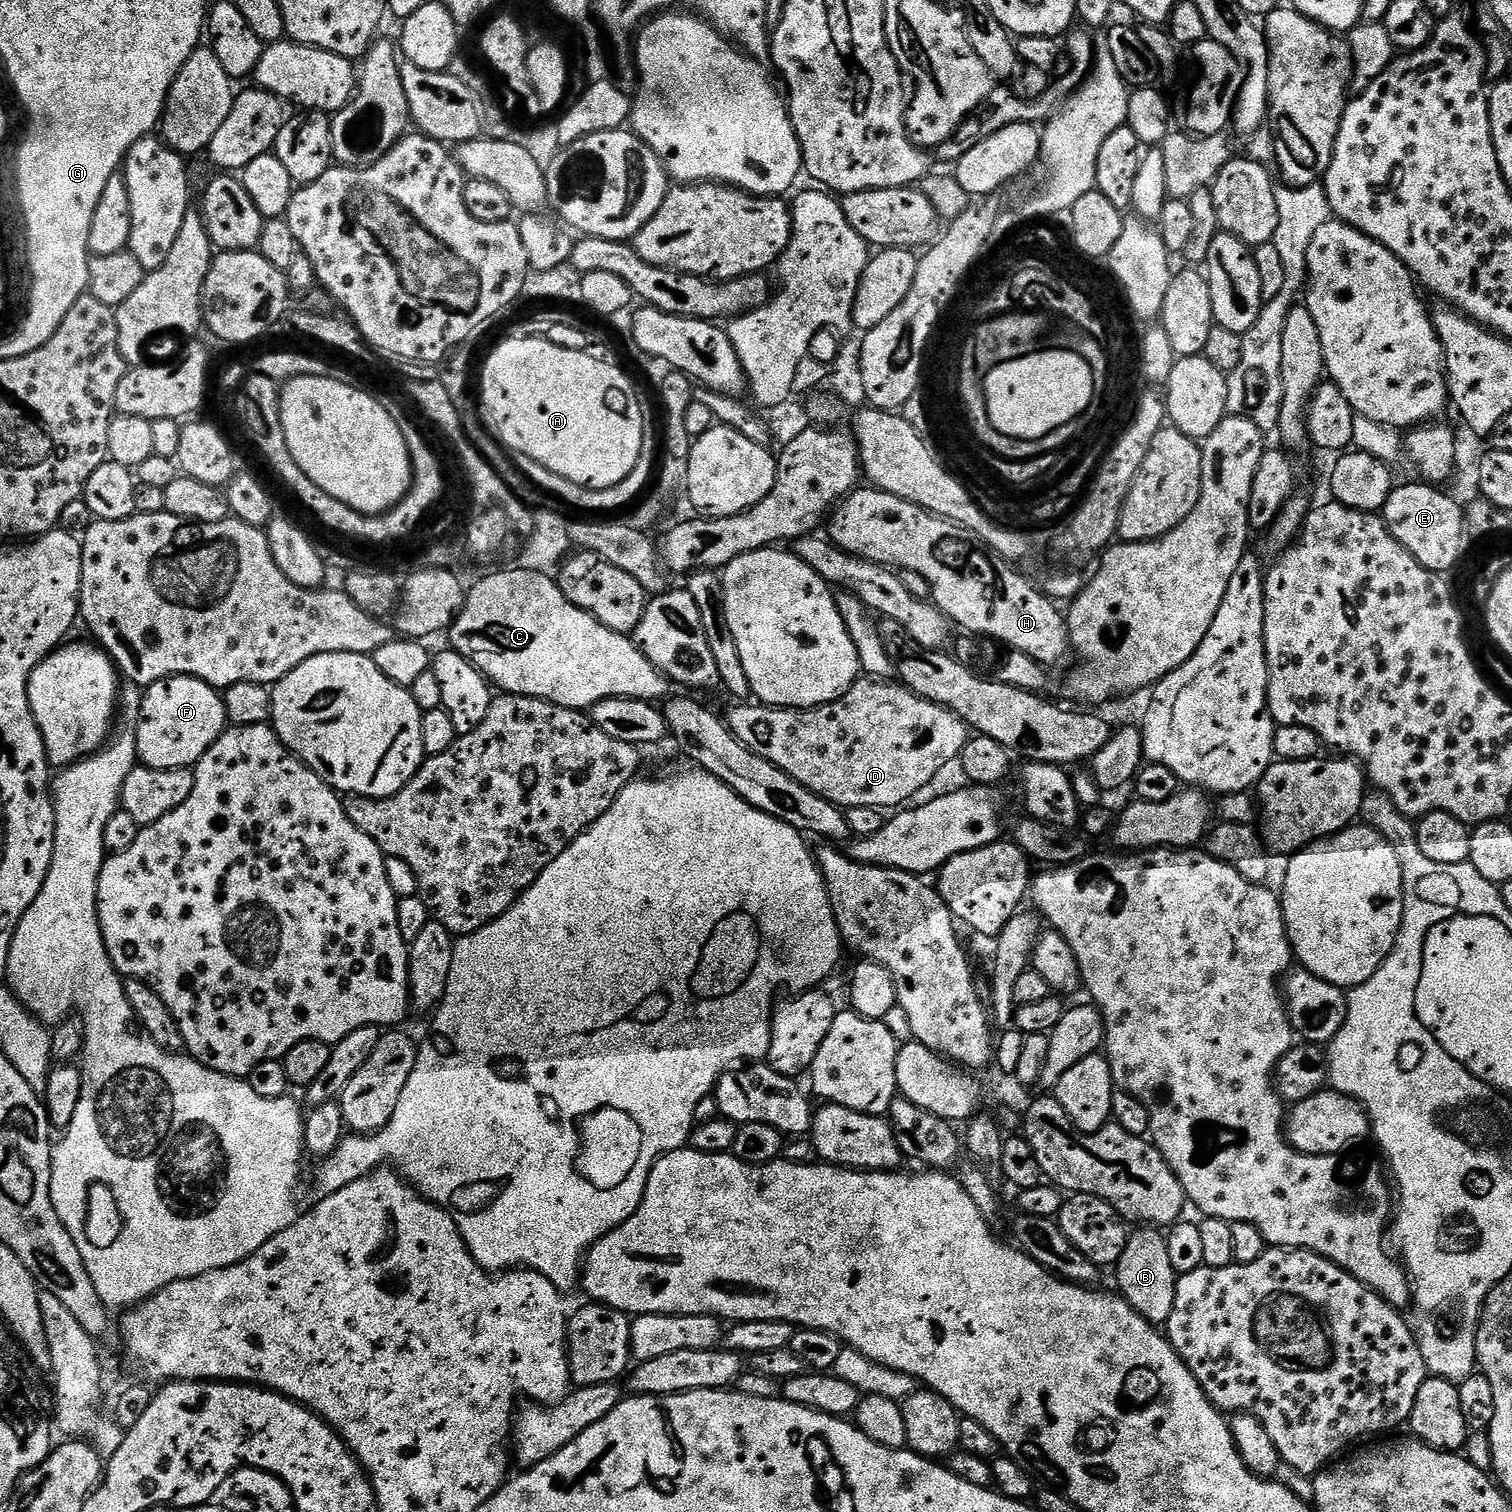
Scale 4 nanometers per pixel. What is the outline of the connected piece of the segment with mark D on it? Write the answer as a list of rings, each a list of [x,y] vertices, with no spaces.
[[[860,678],[837,700],[803,710],[740,702],[737,708],[729,710],[726,723],[738,742],[754,750],[754,754],[774,762],[774,766],[790,774],[794,782],[806,786],[806,790],[826,798],[830,803],[839,804],[845,810],[854,806],[874,806],[888,810],[891,804],[903,805],[915,801],[915,796],[951,760],[952,763],[959,761],[960,751],[970,739],[970,729],[964,719],[949,708],[922,699],[905,688],[903,683],[888,683],[892,682],[880,678]]]

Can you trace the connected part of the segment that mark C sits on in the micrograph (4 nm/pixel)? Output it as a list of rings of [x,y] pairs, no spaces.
[[[513,566],[509,572],[492,572],[489,576],[484,576],[476,585],[467,589],[462,610],[457,614],[456,621],[452,627],[447,629],[446,636],[452,639],[451,647],[460,652],[487,678],[499,691],[504,694],[514,696],[533,696],[539,700],[548,700],[552,704],[557,704],[563,708],[575,708],[577,710],[591,709],[592,705],[609,700],[615,696],[626,696],[630,700],[646,700],[649,702],[660,702],[669,695],[670,681],[668,677],[663,676],[658,669],[653,666],[642,654],[642,650],[636,645],[635,639],[629,638],[625,633],[615,632],[602,622],[598,622],[588,612],[582,611],[578,606],[574,606],[562,594],[559,583],[553,577],[546,574],[535,573],[534,570],[522,569],[519,566]]]

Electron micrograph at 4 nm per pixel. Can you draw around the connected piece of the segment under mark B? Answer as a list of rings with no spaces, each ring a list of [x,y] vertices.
[[[1140,1228],[1136,1231],[1129,1235],[1126,1250],[1114,1270],[1120,1286],[1118,1290],[1140,1316],[1160,1326],[1167,1323],[1172,1313],[1178,1277],[1170,1263],[1165,1235],[1154,1228]]]

